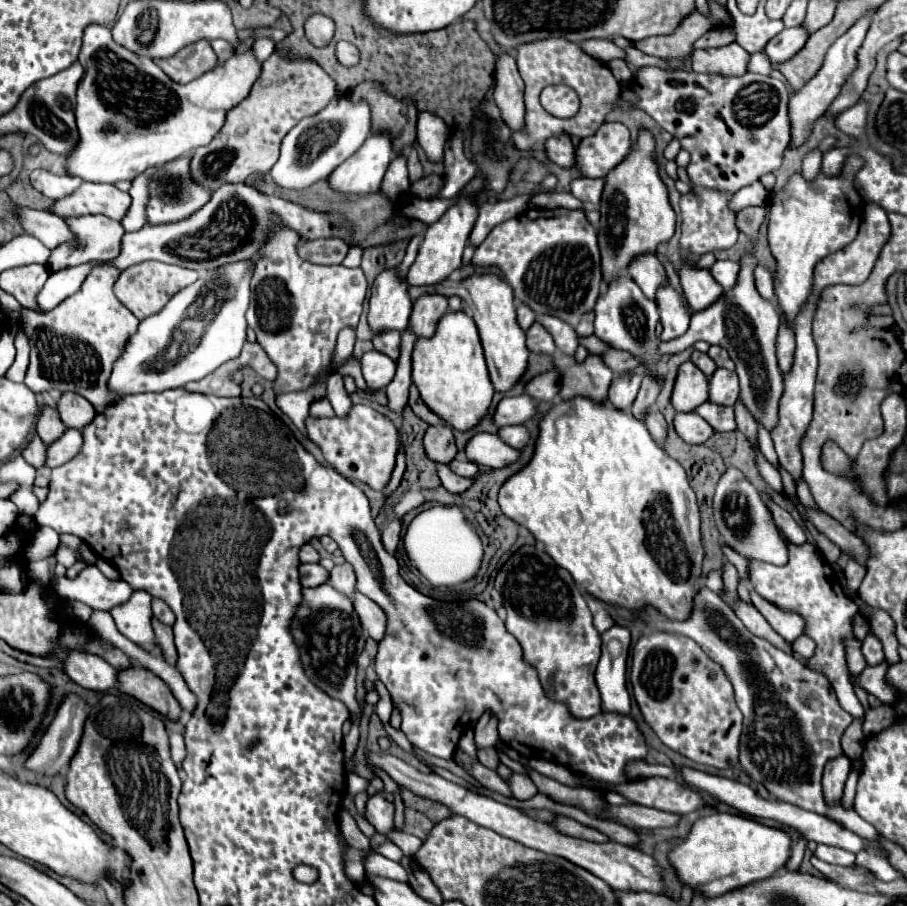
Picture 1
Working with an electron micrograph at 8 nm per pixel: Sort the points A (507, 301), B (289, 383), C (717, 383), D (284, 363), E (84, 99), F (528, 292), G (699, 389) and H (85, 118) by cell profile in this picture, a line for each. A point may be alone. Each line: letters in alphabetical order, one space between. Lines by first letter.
A
B D
C
E H
F
G

